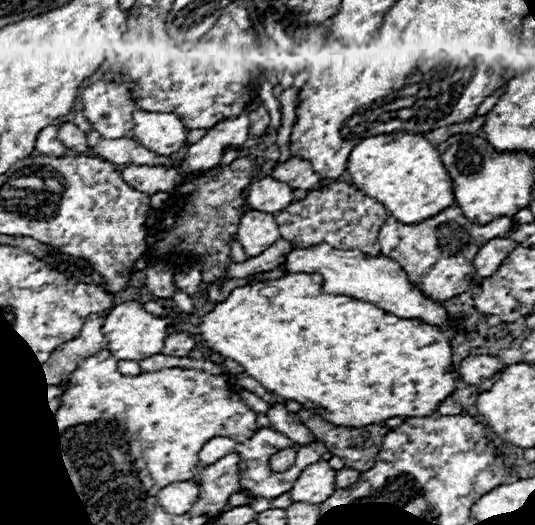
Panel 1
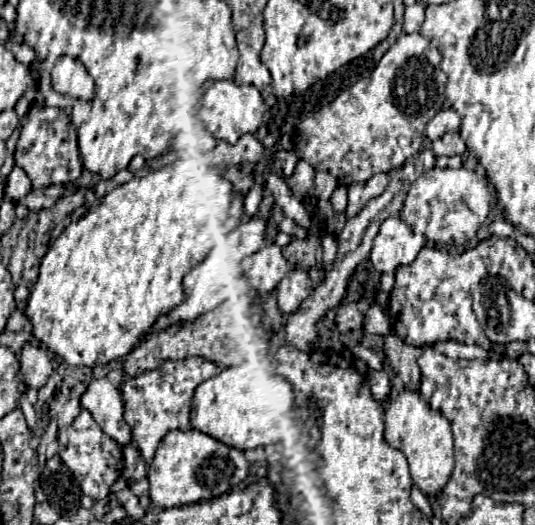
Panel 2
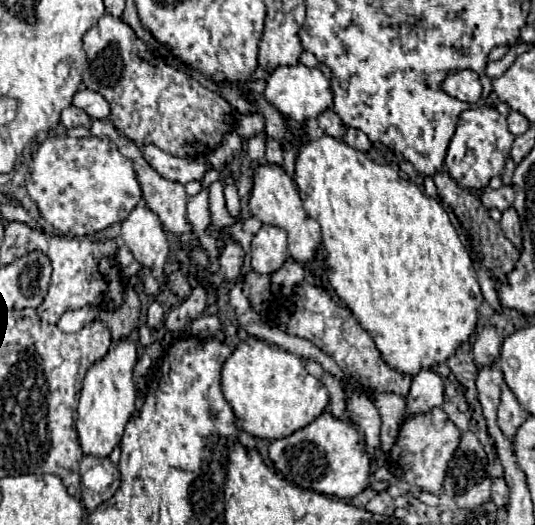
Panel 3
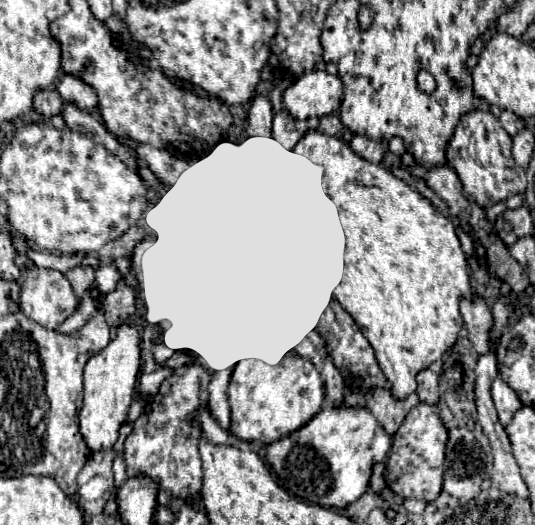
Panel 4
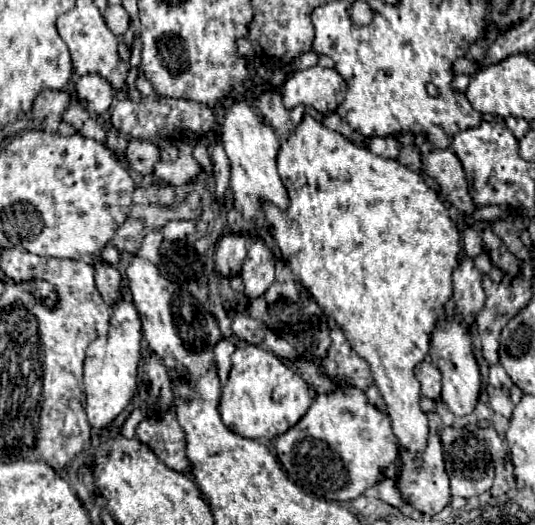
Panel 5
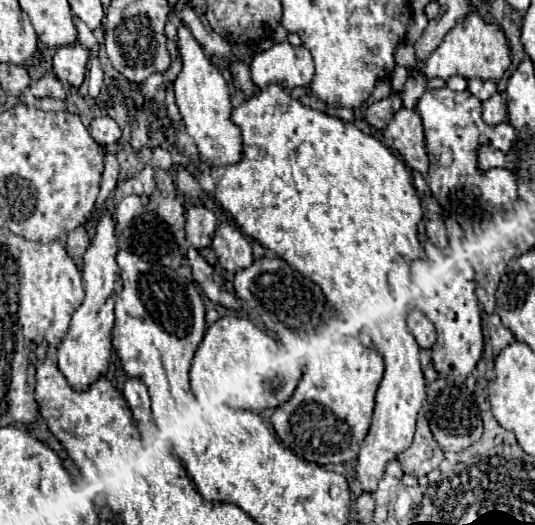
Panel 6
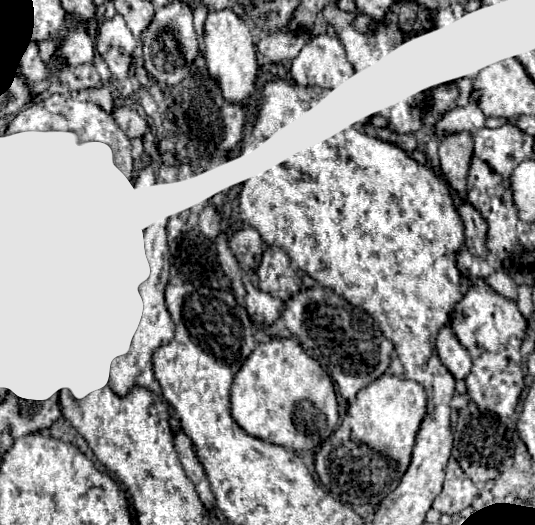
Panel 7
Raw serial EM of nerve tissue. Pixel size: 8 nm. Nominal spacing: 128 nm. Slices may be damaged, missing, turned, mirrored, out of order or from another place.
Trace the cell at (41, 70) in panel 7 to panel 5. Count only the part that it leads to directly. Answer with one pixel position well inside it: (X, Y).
(48, 103)

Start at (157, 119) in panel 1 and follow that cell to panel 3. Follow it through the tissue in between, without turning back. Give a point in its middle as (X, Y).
(141, 233)

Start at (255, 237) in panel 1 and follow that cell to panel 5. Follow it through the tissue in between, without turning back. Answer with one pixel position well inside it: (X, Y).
(258, 274)

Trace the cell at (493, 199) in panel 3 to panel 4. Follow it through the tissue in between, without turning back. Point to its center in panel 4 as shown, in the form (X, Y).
(520, 218)

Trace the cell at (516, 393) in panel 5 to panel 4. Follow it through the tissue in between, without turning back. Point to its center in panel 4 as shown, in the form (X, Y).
(506, 398)

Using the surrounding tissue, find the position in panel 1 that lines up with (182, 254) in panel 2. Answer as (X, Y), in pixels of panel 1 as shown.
(299, 300)

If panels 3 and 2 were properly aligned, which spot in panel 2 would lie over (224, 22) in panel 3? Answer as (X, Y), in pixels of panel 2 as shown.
(300, 49)

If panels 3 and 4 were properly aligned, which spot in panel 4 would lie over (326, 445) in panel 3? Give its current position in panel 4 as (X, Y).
(323, 453)

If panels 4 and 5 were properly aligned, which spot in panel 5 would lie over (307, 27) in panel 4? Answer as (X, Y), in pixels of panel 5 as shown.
(292, 19)

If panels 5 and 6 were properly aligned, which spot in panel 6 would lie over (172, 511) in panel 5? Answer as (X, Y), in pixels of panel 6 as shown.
(166, 490)

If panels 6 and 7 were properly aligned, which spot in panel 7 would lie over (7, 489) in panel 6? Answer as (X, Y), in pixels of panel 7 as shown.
(52, 514)

